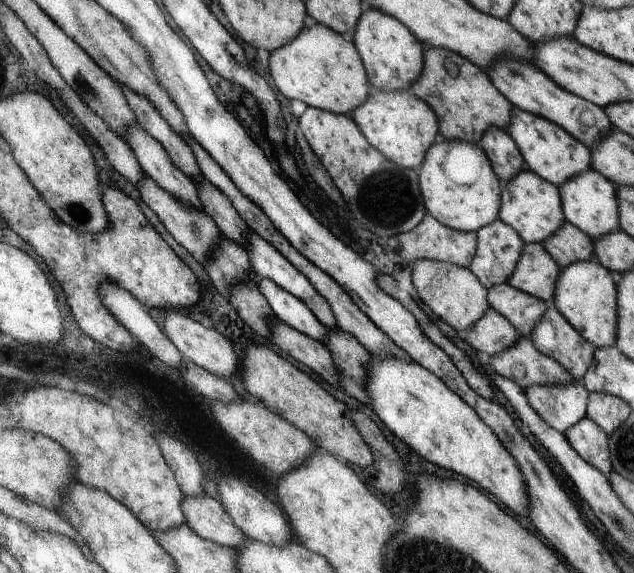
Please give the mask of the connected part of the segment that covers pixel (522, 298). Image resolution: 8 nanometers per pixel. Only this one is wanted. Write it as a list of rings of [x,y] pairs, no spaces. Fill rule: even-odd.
[[[507,283],[490,287],[489,302],[490,307],[502,313],[523,337],[529,337],[551,306]]]

